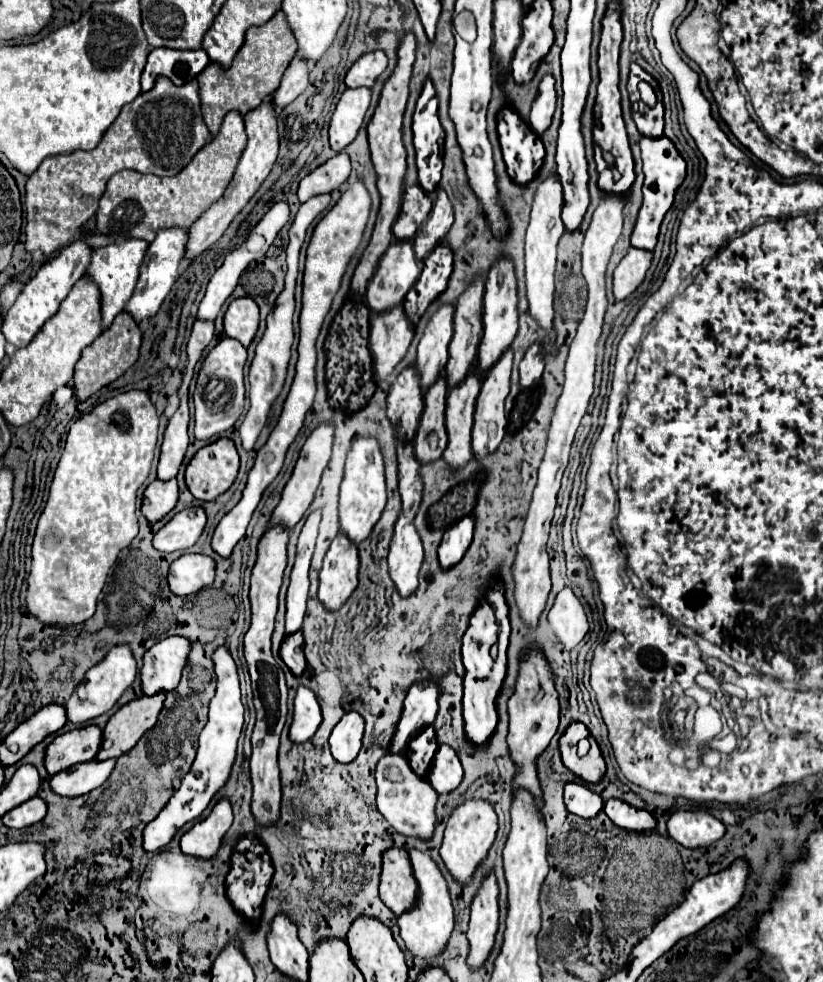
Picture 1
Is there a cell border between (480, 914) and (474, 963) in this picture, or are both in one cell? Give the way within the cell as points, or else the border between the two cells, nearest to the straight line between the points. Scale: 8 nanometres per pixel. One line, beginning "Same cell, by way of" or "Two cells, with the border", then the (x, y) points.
Same cell, by way of (481, 939)

